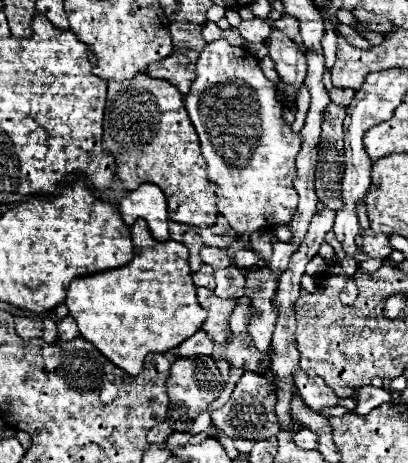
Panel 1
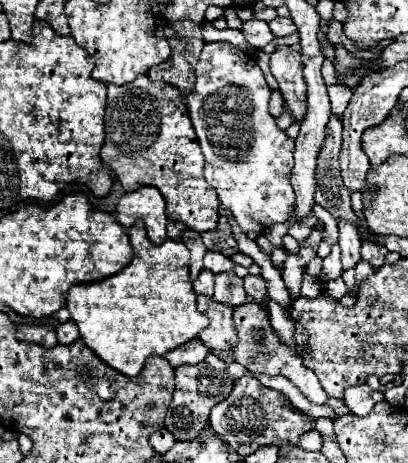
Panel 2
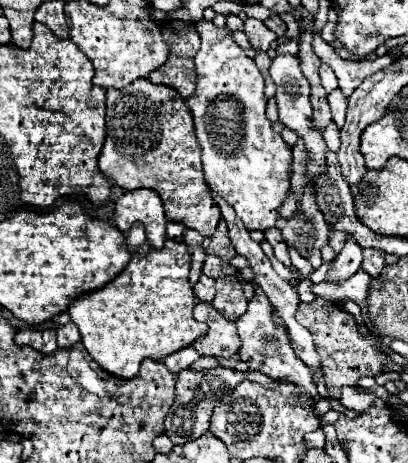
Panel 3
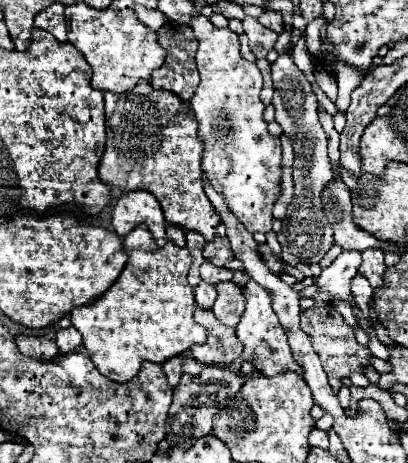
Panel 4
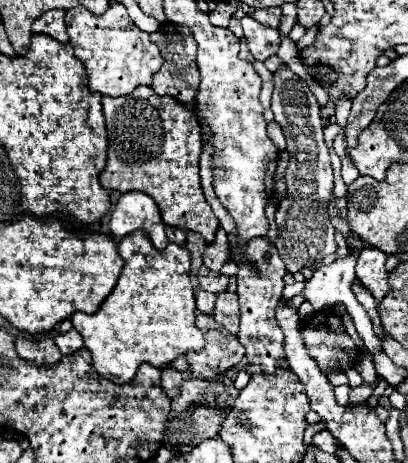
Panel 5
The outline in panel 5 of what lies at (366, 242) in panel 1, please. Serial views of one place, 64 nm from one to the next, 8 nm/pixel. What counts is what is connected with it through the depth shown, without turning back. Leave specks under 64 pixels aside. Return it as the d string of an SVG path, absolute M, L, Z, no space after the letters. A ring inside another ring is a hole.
M362 248L356 264L356 278L370 290L370 294L380 302L388 294L388 272L384 268L386 254L376 248Z

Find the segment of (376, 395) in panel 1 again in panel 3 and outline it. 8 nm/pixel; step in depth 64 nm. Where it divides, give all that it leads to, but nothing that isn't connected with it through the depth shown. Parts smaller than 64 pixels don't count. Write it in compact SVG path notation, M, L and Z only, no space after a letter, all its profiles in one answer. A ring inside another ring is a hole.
M344 386L344 388L342 388L342 394L340 394L342 406L344 406L344 408L352 408L352 410L356 410L356 412L364 412L364 408L368 408L368 406L372 404L370 400L374 400L372 394L358 392L358 390L350 388L350 386Z

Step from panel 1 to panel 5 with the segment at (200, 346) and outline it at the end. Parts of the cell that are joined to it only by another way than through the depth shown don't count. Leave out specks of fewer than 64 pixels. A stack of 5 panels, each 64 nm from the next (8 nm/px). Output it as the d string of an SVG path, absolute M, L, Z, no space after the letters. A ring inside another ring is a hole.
M166 366L162 370L162 392L172 400L180 394L180 386L182 386L182 380L184 380L184 374L178 372L178 370L172 370L170 366Z

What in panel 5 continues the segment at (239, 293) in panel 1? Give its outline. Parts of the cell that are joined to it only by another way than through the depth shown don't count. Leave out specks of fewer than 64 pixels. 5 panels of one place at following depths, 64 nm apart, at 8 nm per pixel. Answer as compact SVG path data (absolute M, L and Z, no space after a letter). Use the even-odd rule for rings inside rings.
M222 292L216 300L216 312L214 312L214 320L224 326L232 336L238 336L238 316L240 316L240 308L238 308L238 296L234 292Z

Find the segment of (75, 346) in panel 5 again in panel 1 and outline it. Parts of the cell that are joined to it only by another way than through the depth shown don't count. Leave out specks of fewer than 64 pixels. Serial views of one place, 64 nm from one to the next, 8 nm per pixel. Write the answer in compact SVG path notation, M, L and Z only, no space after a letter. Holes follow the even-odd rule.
M66 316L64 320L58 322L58 340L72 340L76 336L78 336L78 328L72 316Z

